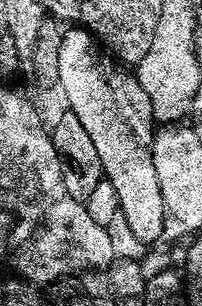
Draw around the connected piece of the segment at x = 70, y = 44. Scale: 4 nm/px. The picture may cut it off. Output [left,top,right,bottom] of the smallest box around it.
[57,24,165,244]

